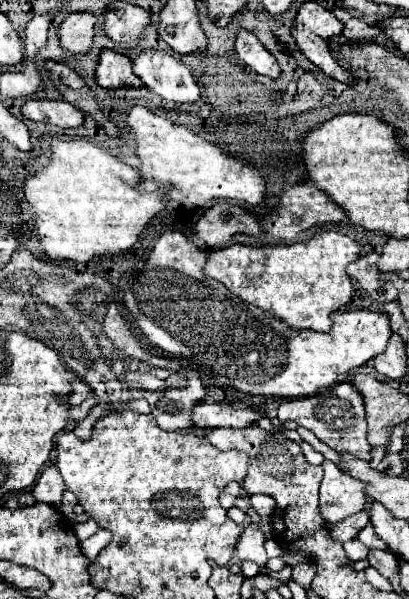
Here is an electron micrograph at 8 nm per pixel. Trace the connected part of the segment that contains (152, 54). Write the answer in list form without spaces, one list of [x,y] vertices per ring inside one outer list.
[[[145,50],[133,60],[133,72],[149,90],[171,102],[197,102],[199,84],[187,66],[161,50]]]

